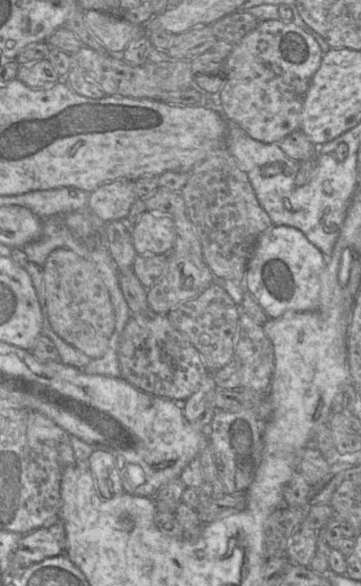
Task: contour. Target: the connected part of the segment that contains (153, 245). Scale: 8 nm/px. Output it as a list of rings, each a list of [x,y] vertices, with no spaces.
[[[146,211],[131,226],[131,234],[137,254],[168,254],[175,243],[174,220],[169,215]]]

